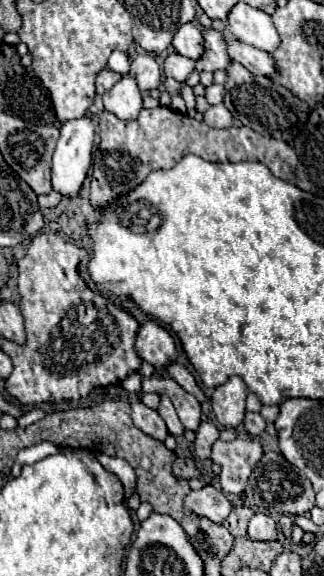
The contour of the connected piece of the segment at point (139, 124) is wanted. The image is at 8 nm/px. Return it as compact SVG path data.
M158 106L152 110L142 108L136 120L120 120L110 112L100 116L100 144L94 152L94 170L92 170L92 188L90 202L94 210L102 210L108 202L116 200L120 194L130 192L138 186L152 170L172 168L186 154L196 154L208 158L208 162L240 162L256 160L270 168L276 178L286 178L286 172L294 170L298 158L292 146L282 140L266 138L254 132L248 126L216 130L204 122L198 122L186 114L174 112L170 108Z

